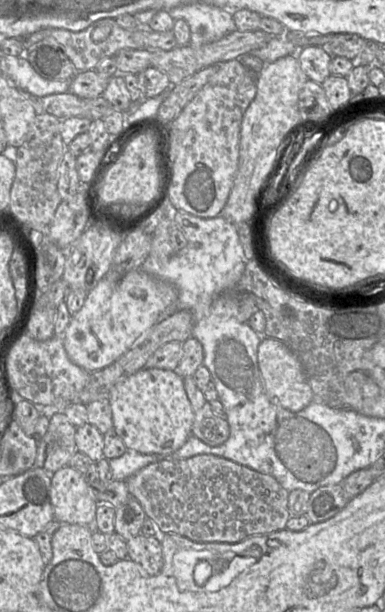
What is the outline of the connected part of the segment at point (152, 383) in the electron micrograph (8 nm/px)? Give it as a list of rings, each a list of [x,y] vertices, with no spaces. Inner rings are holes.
[[[144,367],[115,384],[108,393],[113,428],[127,449],[171,456],[191,436],[194,413],[183,378],[173,370]]]

